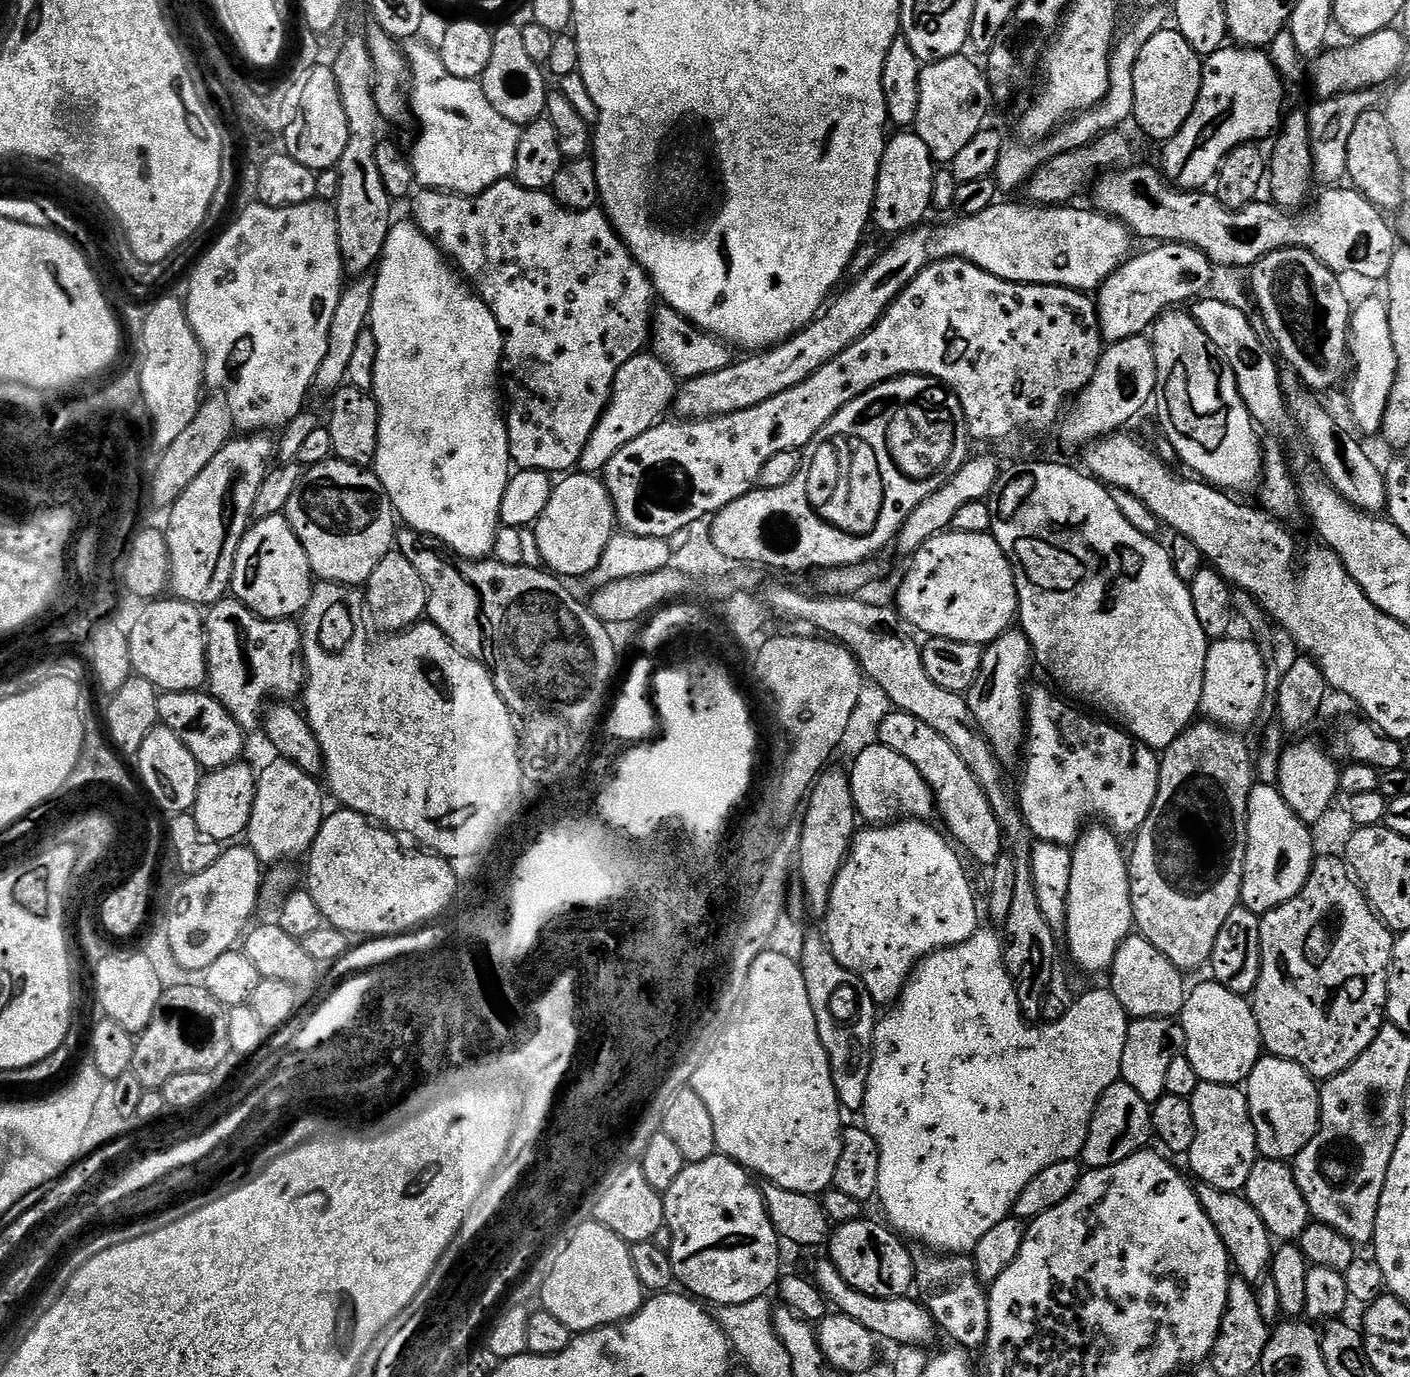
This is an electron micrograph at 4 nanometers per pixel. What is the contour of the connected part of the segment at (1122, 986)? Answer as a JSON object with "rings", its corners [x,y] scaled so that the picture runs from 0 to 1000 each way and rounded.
{"rings":[[[801,678],[794,685],[789,696],[788,709],[787,719],[793,725],[793,728],[796,728],[801,739],[807,741],[834,739],[840,732],[840,710],[837,704],[833,703],[811,680]]]}

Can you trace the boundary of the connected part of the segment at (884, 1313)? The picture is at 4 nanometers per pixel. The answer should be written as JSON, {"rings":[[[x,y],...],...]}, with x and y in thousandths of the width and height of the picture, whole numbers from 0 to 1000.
{"rings":[[[582,914],[574,923],[574,929],[579,933],[579,936],[584,941],[588,948],[590,947],[594,954],[596,956],[606,957],[606,960],[611,960],[614,966],[617,966],[625,974],[630,973],[633,977],[646,977],[648,979],[655,979],[661,976],[665,971],[665,965],[661,955],[652,943],[638,941],[633,944],[628,943],[620,943],[617,940],[611,940],[594,925],[594,921],[591,919],[590,915]]]}

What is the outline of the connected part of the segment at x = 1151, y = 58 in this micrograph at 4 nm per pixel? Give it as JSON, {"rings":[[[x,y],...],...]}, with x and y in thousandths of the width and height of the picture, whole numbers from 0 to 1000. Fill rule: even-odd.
{"rings":[[[833,20],[822,23],[810,33],[804,51],[804,88],[816,101],[826,104],[840,90],[851,70],[852,49],[853,43]]]}

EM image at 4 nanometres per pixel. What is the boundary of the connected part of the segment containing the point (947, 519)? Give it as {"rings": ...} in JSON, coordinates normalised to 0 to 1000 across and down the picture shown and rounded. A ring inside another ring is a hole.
{"rings":[[[691,331],[684,334],[679,344],[677,344],[677,347],[674,347],[665,356],[662,356],[662,359],[660,359],[660,362],[654,364],[643,376],[637,389],[637,394],[638,394],[638,398],[642,402],[653,398],[657,392],[662,391],[667,386],[673,386],[677,379],[677,373],[682,367],[685,367],[687,365],[700,364],[704,359],[704,354],[711,345],[711,339],[709,340],[709,336],[704,331]]]}

